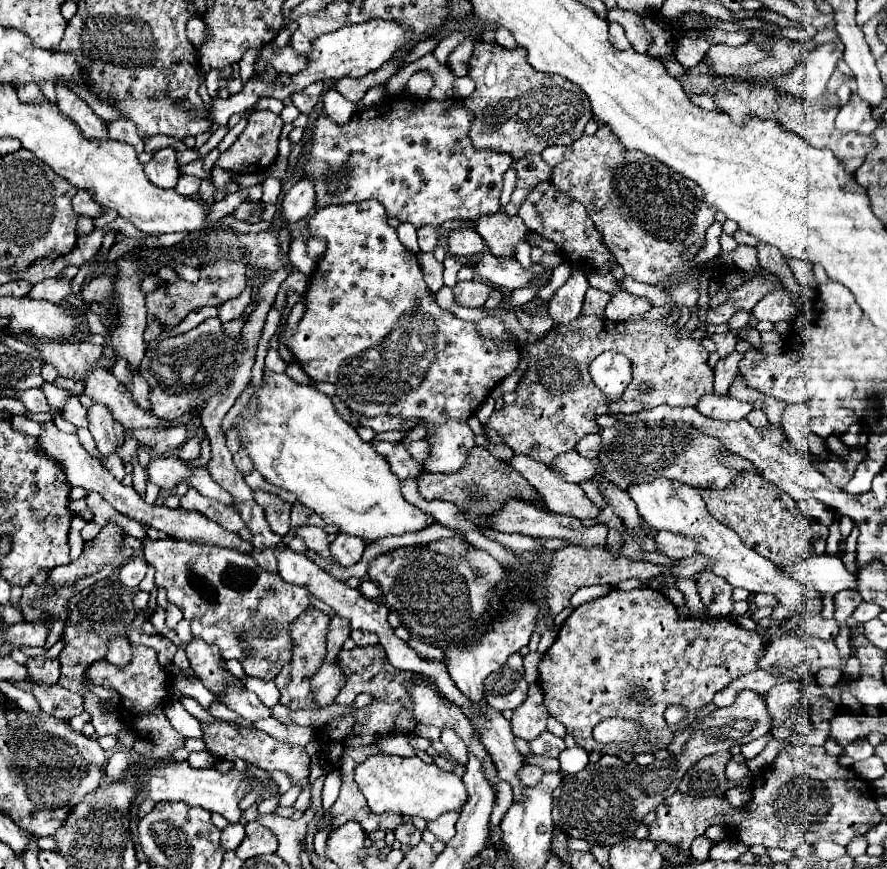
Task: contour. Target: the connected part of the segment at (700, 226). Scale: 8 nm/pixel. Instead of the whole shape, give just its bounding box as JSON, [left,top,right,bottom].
[551,124,717,284]

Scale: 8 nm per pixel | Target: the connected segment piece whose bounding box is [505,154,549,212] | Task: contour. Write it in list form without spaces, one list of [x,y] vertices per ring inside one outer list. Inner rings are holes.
[[[529,154],[517,162],[517,182],[511,194],[511,202],[505,212],[517,212],[525,196],[543,180],[549,178],[549,164],[539,154]]]

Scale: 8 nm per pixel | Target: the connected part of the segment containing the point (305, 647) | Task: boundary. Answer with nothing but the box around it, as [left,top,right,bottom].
[275,608,329,710]

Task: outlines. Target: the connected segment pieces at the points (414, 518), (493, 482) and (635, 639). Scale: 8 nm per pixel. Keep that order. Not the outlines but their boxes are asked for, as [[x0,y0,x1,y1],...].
[[233,372,429,542],[417,448,537,514],[539,588,765,756]]

